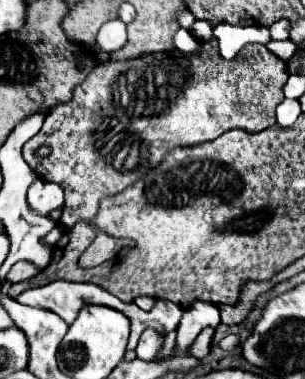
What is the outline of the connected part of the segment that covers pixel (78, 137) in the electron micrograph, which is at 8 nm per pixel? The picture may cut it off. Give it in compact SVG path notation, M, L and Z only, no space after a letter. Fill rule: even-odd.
M210 39L206 43L200 45L200 49L196 53L182 53L178 49L174 51L164 51L164 53L150 53L150 55L142 55L138 59L130 59L130 61L106 61L106 63L98 63L90 73L88 77L74 89L74 97L72 101L64 103L64 105L56 105L48 115L46 115L46 121L42 125L42 129L24 145L22 153L24 153L24 159L26 163L36 171L38 177L46 179L46 181L52 181L52 183L58 183L62 189L64 189L64 209L62 209L62 217L60 217L60 223L64 227L74 227L76 221L94 221L96 213L98 213L98 205L104 197L112 197L112 195L118 195L122 193L126 187L130 187L134 181L142 179L150 169L154 169L168 153L170 149L178 147L178 145L198 145L198 143L204 143L204 141L214 141L216 137L220 137L222 133L230 131L230 129L246 129L250 133L258 133L262 129L268 129L270 125L276 123L276 117L274 117L274 109L276 105L284 99L284 83L288 81L288 73L286 73L286 61L282 61L280 57L276 57L274 53L270 53L264 45L246 45L244 49L240 49L240 53L226 61L220 51L218 51L218 41L216 39ZM46 145L50 147L50 155L46 157L40 157L38 155L38 149Z

